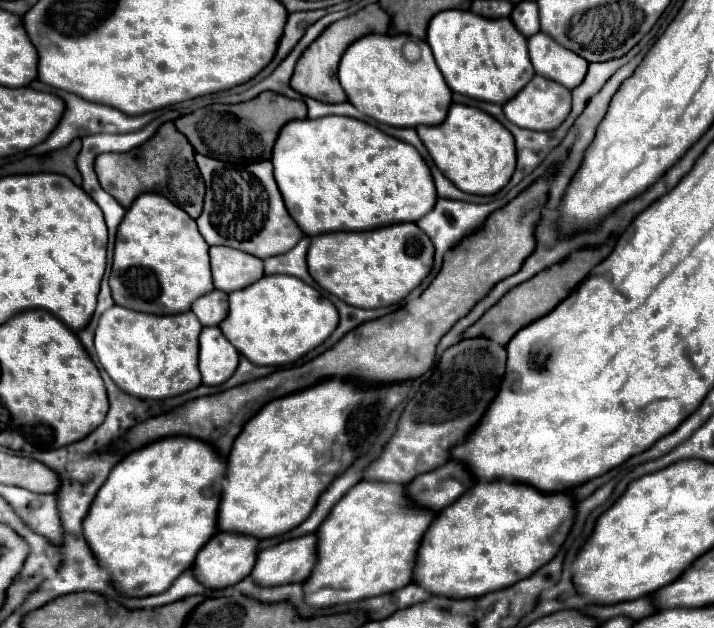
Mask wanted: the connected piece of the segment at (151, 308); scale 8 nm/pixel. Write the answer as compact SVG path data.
M161 194L137 196L117 230L113 276L109 278L115 304L149 314L189 310L199 296L213 290L207 250L209 244L185 210Z

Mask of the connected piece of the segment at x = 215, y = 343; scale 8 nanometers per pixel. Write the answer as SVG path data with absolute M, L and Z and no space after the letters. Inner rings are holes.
M217 326L203 328L199 336L199 370L203 384L219 386L229 380L237 368L239 352L225 340Z

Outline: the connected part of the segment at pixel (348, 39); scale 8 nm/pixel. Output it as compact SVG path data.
M369 4L363 10L359 10L357 14L353 14L353 16L347 16L347 18L343 18L339 22L333 22L303 52L301 60L295 66L295 74L291 78L291 86L297 92L301 92L305 96L311 96L315 100L321 100L321 102L345 102L347 100L345 90L341 88L341 84L337 80L337 66L339 66L339 60L341 60L345 48L349 44L353 44L357 38L365 36L365 34L371 34L371 32L385 34L387 28L389 28L389 14L385 14L379 4Z

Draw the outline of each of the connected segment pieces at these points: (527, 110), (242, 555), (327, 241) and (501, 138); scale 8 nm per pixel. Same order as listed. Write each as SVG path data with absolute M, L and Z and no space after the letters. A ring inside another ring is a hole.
M537 74L517 96L513 96L513 100L509 100L509 104L503 104L503 112L515 126L549 132L553 128L559 128L571 112L571 90Z
M217 532L205 544L205 548L197 554L197 560L193 564L197 580L209 588L225 588L225 586L237 584L239 580L249 576L249 572L253 570L253 564L257 560L257 544L259 544L259 540L249 534Z
M391 224L365 232L329 232L311 238L307 266L313 280L357 308L379 308L403 300L433 266L433 244L417 224Z
M451 104L445 122L433 128L417 128L437 168L463 192L491 196L497 194L515 170L515 140L511 132L491 114L465 104Z

